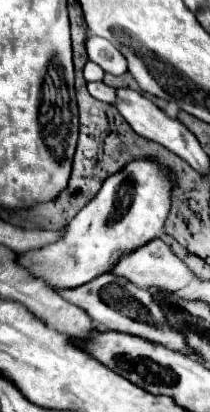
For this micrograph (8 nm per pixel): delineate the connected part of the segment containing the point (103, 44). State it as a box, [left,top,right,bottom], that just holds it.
[86,35,128,75]

